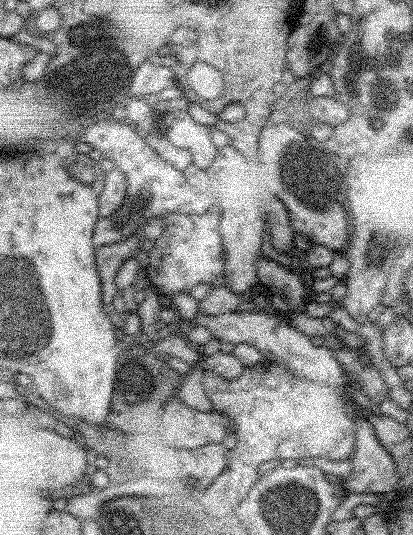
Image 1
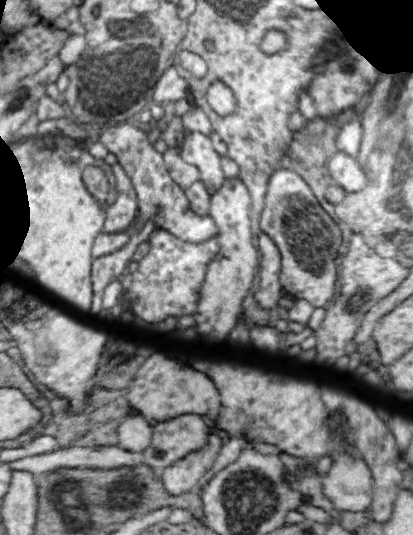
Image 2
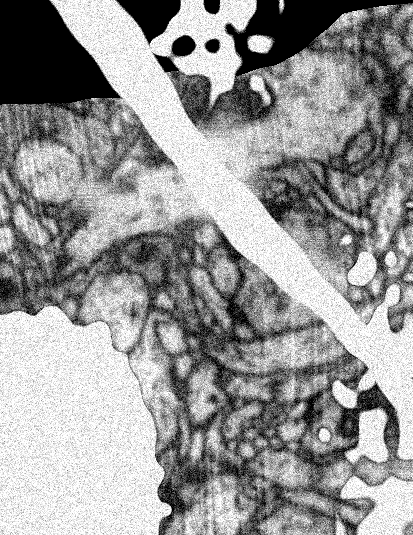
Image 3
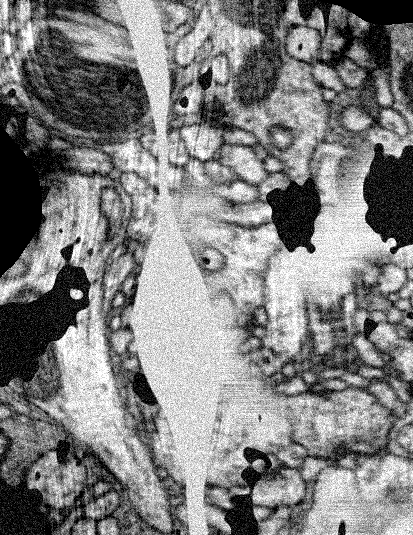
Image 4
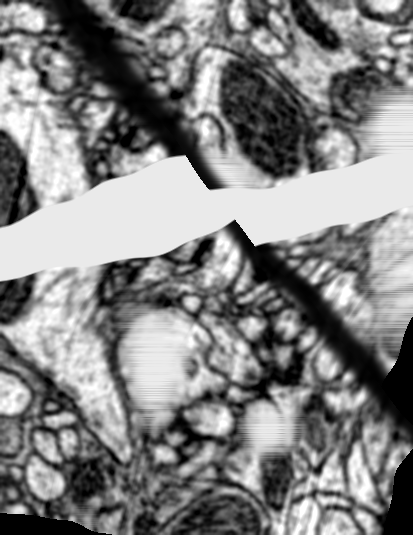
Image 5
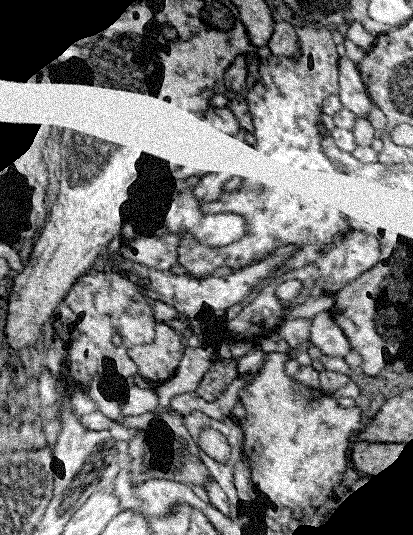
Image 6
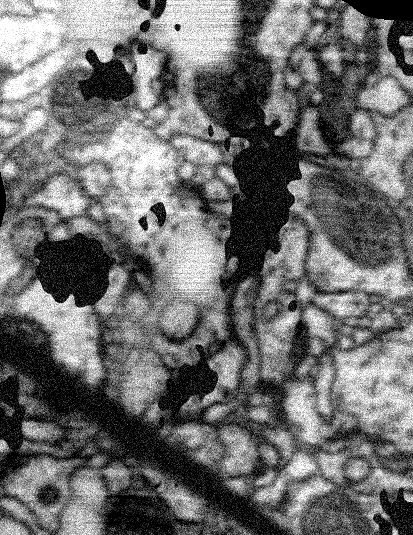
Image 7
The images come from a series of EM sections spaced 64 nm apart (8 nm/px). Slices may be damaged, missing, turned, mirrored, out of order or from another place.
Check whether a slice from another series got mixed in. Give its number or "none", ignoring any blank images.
none

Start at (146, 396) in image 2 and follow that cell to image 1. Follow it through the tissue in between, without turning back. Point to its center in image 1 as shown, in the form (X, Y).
(182, 428)

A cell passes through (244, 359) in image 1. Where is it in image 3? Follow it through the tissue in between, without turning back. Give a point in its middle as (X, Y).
(182, 364)

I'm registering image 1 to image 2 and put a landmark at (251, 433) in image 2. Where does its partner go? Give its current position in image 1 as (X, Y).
(281, 449)

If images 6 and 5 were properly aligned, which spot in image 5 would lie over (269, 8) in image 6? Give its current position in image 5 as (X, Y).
(20, 3)

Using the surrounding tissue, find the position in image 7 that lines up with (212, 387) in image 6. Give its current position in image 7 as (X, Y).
(309, 427)

